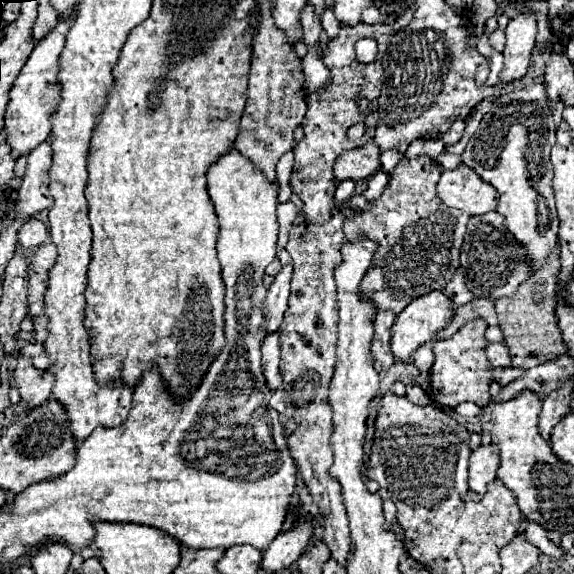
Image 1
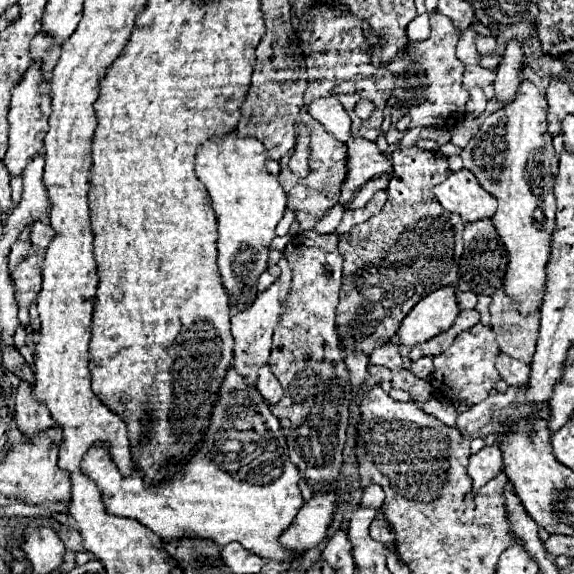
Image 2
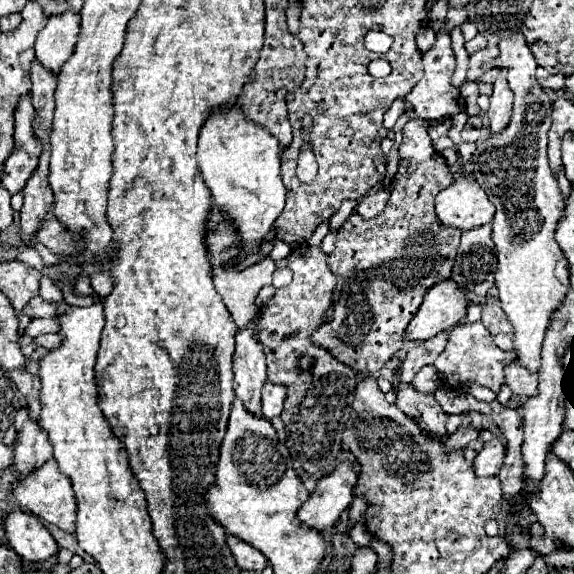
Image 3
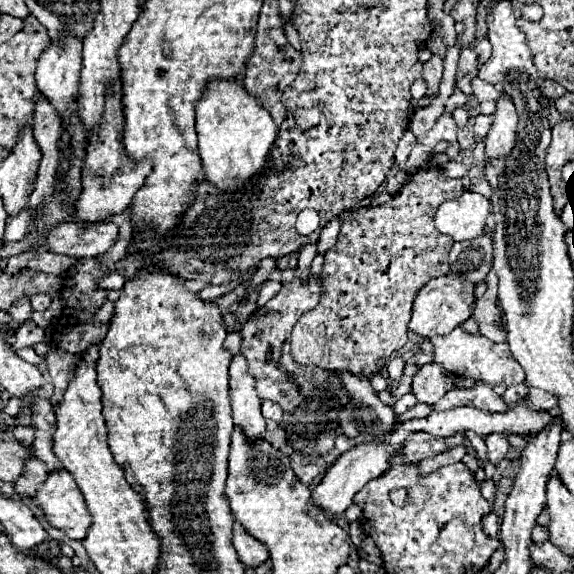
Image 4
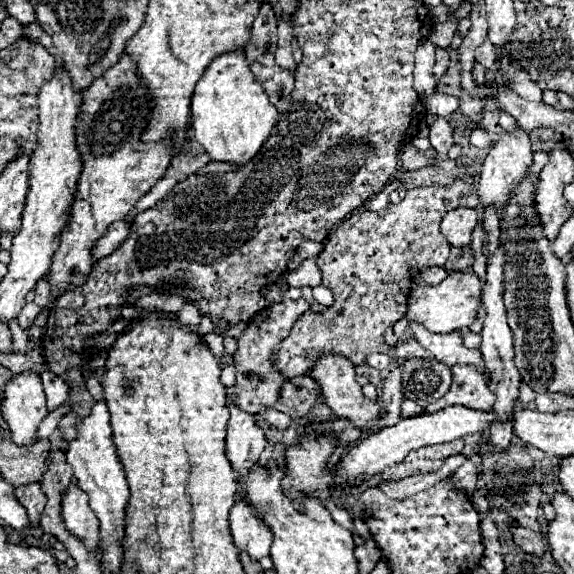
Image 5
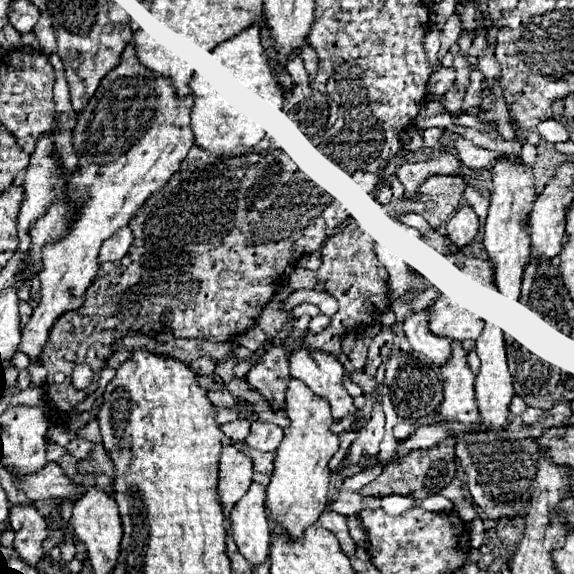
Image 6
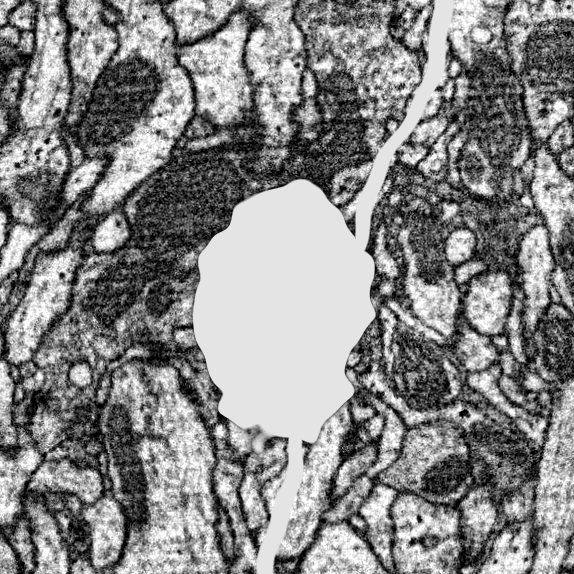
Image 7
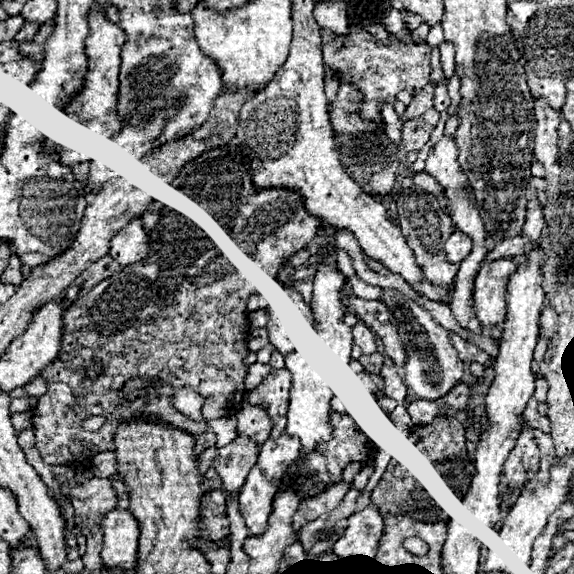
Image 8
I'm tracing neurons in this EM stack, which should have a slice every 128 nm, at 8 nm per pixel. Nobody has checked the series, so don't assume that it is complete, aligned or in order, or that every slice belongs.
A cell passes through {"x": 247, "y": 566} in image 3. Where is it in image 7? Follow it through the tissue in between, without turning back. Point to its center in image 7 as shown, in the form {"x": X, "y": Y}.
{"x": 263, "y": 463}

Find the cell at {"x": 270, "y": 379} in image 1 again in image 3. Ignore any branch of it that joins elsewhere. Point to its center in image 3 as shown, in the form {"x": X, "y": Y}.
{"x": 273, "y": 395}

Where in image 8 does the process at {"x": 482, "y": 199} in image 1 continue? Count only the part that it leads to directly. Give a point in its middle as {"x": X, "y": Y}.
{"x": 459, "y": 245}

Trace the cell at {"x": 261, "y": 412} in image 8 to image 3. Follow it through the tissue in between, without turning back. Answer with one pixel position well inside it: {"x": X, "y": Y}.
{"x": 384, "y": 265}

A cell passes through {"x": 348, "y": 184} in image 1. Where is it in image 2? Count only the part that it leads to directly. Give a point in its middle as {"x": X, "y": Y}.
{"x": 330, "y": 223}

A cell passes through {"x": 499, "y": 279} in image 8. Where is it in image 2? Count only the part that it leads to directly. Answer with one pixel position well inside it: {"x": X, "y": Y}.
{"x": 435, "y": 314}

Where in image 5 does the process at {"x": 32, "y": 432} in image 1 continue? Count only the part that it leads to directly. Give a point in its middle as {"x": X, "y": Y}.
{"x": 79, "y": 520}

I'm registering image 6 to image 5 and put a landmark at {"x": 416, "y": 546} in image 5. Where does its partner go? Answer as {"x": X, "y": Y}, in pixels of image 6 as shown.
{"x": 406, "y": 559}

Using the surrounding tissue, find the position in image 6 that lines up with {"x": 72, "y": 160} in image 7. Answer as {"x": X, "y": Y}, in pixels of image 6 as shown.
{"x": 82, "y": 170}

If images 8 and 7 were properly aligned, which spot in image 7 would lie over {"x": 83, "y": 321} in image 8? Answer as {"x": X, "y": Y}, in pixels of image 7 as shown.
{"x": 80, "y": 308}

